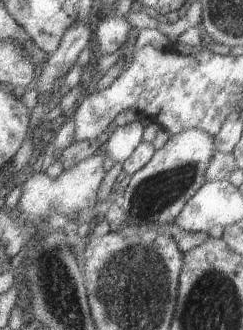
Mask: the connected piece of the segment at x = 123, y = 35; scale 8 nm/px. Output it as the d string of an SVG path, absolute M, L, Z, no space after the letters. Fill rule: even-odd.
M124 16L106 18L100 21L97 34L101 54L111 54L120 51L124 47L124 43L128 43L130 31L134 28L134 25Z

